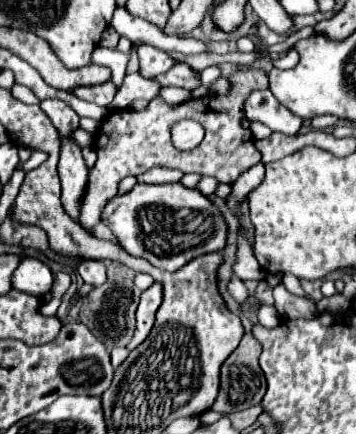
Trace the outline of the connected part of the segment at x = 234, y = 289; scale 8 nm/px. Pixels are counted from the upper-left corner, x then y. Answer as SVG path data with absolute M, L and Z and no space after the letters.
M232 275L230 281L228 281L228 293L230 293L238 303L242 303L244 299L248 299L248 289L246 289L246 285L242 283L242 279L238 279L236 275Z

